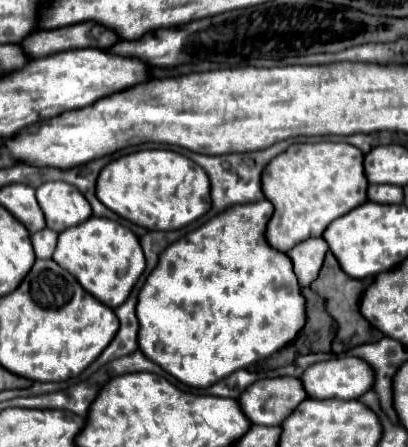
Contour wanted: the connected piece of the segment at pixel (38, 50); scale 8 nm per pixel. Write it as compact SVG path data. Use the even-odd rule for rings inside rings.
M84 22L74 26L64 26L56 30L36 30L30 36L26 36L22 44L22 52L30 58L42 58L50 56L54 52L64 52L70 48L108 48L114 42L118 42L118 36L110 30L106 30L100 24Z

